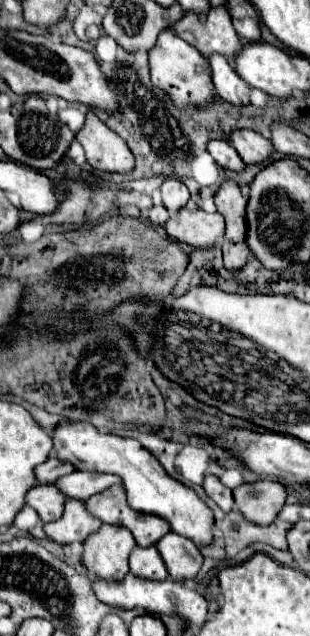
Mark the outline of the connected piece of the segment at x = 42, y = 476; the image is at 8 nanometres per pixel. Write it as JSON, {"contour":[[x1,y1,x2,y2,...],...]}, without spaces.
{"contour":[[49,457,45,463,41,463,35,469,37,475,37,483,55,483,59,477,73,473,73,465,65,463,65,461,57,461,57,457]]}

